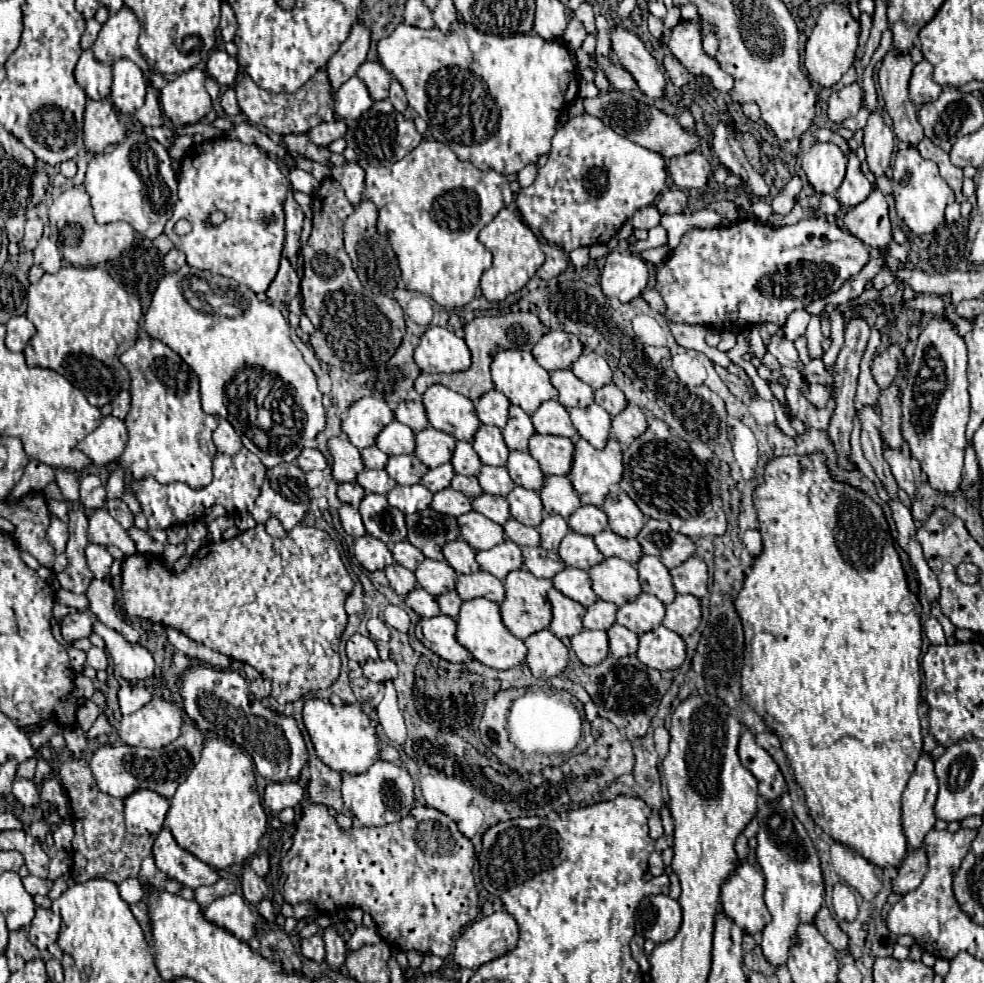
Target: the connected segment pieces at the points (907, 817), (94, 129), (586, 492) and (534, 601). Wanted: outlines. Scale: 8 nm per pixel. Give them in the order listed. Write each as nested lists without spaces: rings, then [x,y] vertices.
[[[921,755],[915,773],[911,775],[903,793],[903,831],[909,847],[919,847],[929,829],[935,825],[933,805],[937,799],[937,777],[929,755]]]
[[[87,99],[83,141],[87,151],[101,153],[109,145],[117,145],[125,139],[125,127],[117,119],[117,111],[109,101]]]
[[[609,439],[605,449],[595,449],[587,441],[575,443],[573,469],[567,475],[579,493],[581,503],[603,507],[609,487],[619,483],[623,475],[623,453],[615,439]]]
[[[527,569],[511,571],[505,579],[505,591],[507,597],[501,603],[501,617],[505,627],[519,639],[527,639],[529,635],[547,629],[551,623],[551,603],[547,599],[547,591],[553,587],[549,579],[537,579]]]

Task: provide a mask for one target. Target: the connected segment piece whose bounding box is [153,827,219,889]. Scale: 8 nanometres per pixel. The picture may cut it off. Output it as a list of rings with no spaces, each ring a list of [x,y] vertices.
[[[163,827],[155,837],[153,857],[159,871],[167,873],[171,879],[191,889],[197,889],[201,885],[213,885],[219,881],[219,873],[207,863],[199,861],[189,851],[181,849],[167,827]]]

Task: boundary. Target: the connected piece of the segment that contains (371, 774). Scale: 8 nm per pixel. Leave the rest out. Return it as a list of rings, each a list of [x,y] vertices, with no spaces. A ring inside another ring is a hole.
[[[377,761],[373,763],[365,773],[361,775],[343,775],[343,785],[341,785],[343,801],[345,807],[353,813],[353,817],[361,825],[387,825],[401,821],[409,811],[413,809],[415,803],[415,793],[413,793],[413,779],[409,773],[389,761]]]

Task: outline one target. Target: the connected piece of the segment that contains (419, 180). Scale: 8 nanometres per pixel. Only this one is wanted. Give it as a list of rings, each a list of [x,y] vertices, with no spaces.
[[[423,139],[419,147],[409,151],[409,155],[391,167],[367,165],[365,173],[363,197],[373,201],[377,207],[377,231],[389,239],[407,289],[429,295],[445,309],[461,309],[471,303],[483,271],[489,269],[493,261],[492,254],[479,243],[477,235],[503,207],[509,207],[513,201],[505,175],[497,171],[481,171],[473,167],[473,163],[457,159],[447,145],[435,139]]]

